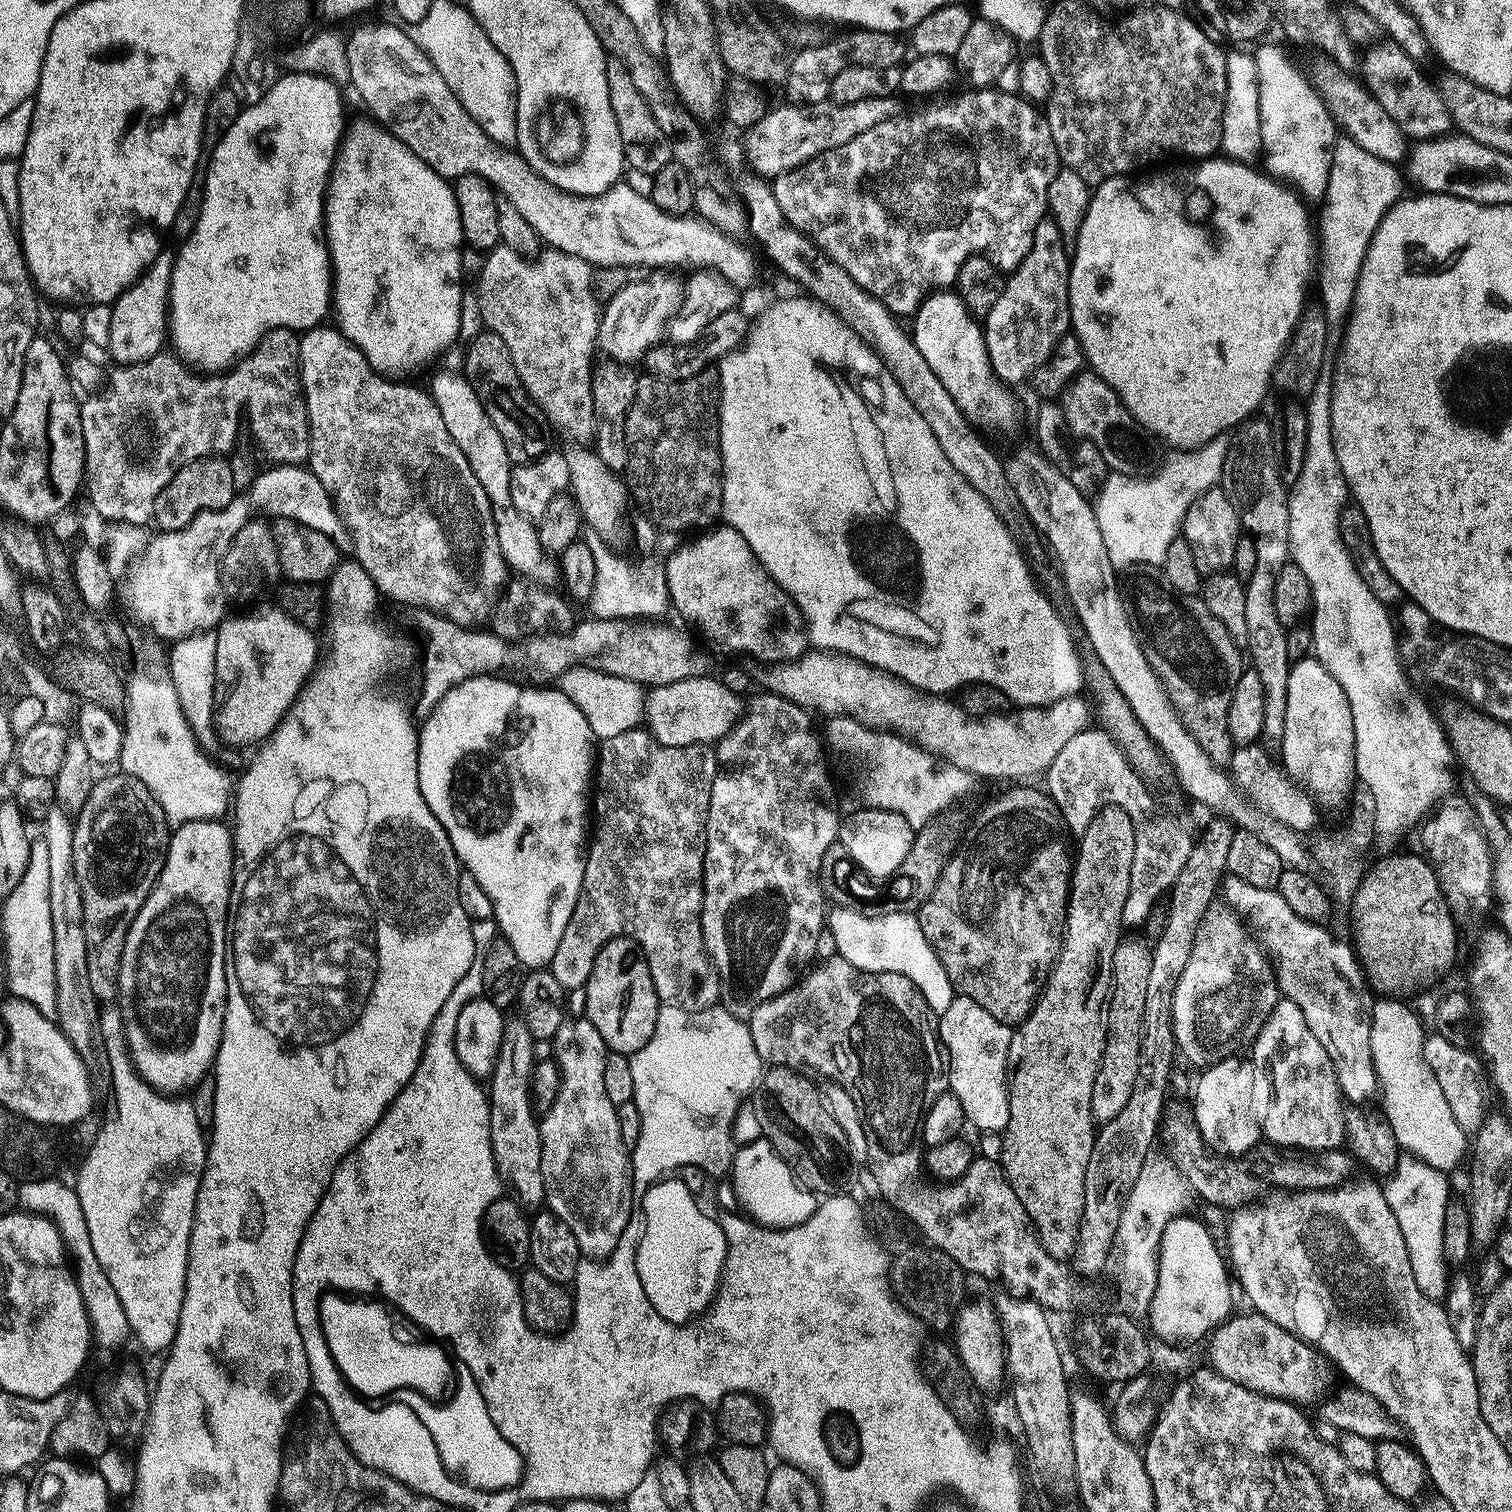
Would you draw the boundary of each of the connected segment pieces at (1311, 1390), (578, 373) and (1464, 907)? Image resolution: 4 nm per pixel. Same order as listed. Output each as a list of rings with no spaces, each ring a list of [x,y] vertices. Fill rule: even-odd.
[[[1255,1310],[1249,1313],[1249,1316],[1240,1316],[1237,1320],[1235,1318],[1225,1320],[1211,1335],[1212,1346],[1208,1350],[1209,1361],[1207,1360],[1207,1363],[1212,1371],[1222,1374],[1224,1378],[1230,1378],[1232,1382],[1246,1386],[1246,1390],[1254,1390],[1263,1396],[1272,1396],[1276,1400],[1288,1400],[1297,1406],[1312,1403],[1315,1405],[1323,1401],[1333,1391],[1332,1372],[1334,1373],[1334,1368],[1328,1357],[1323,1352],[1317,1352],[1305,1340],[1298,1339],[1295,1332],[1287,1332],[1282,1330],[1282,1326],[1270,1322],[1270,1318],[1261,1316]]]
[[[497,246],[487,253],[484,265],[480,268],[480,281],[476,284],[474,301],[480,308],[483,327],[496,332],[506,342],[510,358],[520,375],[521,385],[529,397],[532,396],[544,407],[544,412],[565,432],[580,444],[593,443],[598,423],[595,400],[592,397],[592,351],[598,348],[600,335],[601,305],[596,305],[592,293],[593,265],[582,258],[565,252],[544,250],[544,253],[531,264],[523,260],[512,246]],[[572,319],[580,324],[572,329],[566,321]]]
[[[1444,802],[1439,805],[1438,813],[1440,812],[1440,816],[1436,816],[1437,814],[1429,815],[1419,825],[1421,848],[1419,851],[1434,870],[1434,874],[1438,878],[1438,886],[1448,902],[1449,909],[1454,913],[1455,919],[1464,925],[1471,922],[1472,916],[1482,915],[1487,910],[1488,903],[1490,905],[1493,903],[1492,852],[1484,840],[1480,825],[1476,823],[1475,810],[1467,802],[1448,803],[1452,802]]]

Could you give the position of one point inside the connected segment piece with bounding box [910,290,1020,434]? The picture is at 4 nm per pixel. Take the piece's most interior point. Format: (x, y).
(951, 339)

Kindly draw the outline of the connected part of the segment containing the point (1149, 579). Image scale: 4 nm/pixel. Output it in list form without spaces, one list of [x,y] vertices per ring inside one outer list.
[[[1136,566],[1128,571],[1132,572],[1122,576],[1122,595],[1132,615],[1132,629],[1138,638],[1142,654],[1146,656],[1146,662],[1160,679],[1164,692],[1180,716],[1182,726],[1191,734],[1194,742],[1198,742],[1198,746],[1216,765],[1227,765],[1234,751],[1228,729],[1230,698],[1234,694],[1234,686],[1238,686],[1238,678],[1246,667],[1245,661],[1240,661],[1241,649],[1231,641],[1226,626],[1211,613],[1200,596],[1185,597],[1181,592],[1176,592],[1159,567]]]

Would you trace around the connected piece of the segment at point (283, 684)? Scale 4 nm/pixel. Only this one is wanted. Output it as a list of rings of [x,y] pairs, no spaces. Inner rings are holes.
[[[276,606],[262,616],[225,618],[215,632],[216,679],[221,685],[228,684],[215,709],[216,732],[227,747],[251,749],[271,736],[307,683],[318,662],[315,635],[313,629],[296,624]]]

